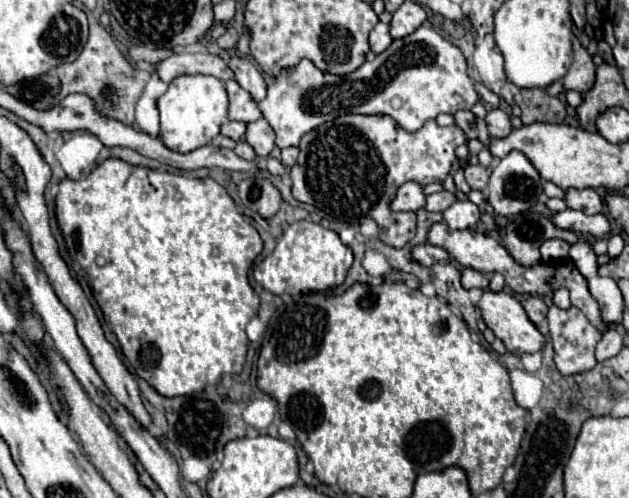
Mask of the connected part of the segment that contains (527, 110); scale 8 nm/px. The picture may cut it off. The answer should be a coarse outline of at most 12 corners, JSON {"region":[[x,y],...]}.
{"region":[[521,89],[521,121],[563,123],[565,105],[545,89]]}

